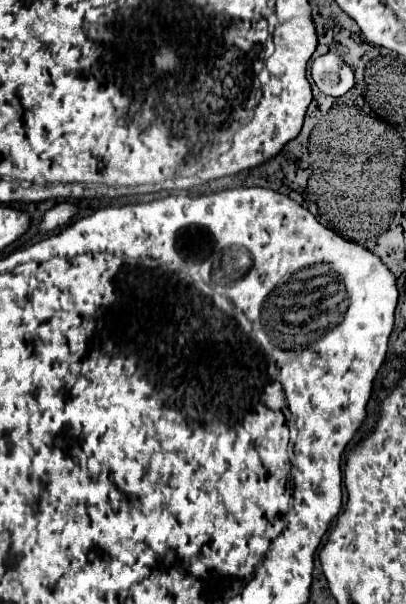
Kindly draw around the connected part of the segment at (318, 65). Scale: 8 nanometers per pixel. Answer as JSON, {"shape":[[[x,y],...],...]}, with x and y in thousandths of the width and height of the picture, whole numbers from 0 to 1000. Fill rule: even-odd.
{"shape":[[[803,88],[773,98],[764,124],[783,147],[813,161],[842,161],[872,144],[872,121],[828,88]]]}

